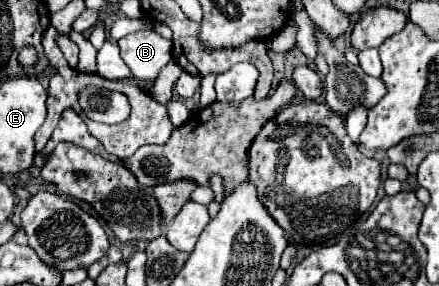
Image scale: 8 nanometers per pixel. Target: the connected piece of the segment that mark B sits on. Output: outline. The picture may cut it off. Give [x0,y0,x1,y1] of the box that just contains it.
[118,28,172,80]

